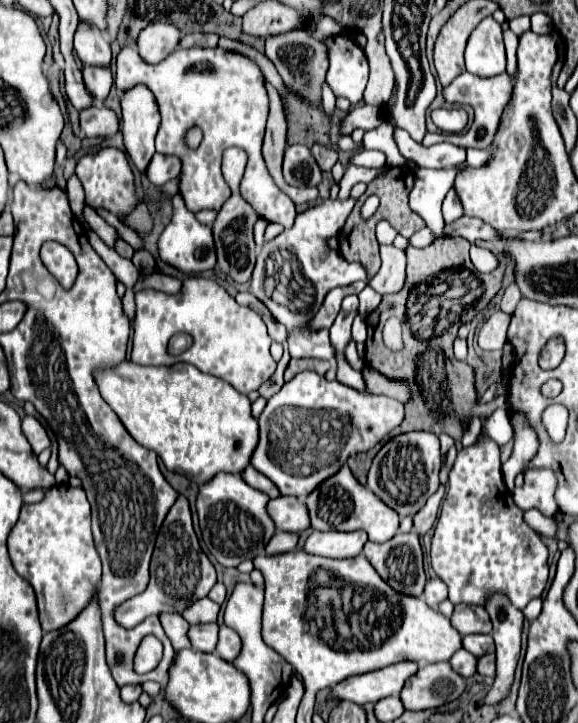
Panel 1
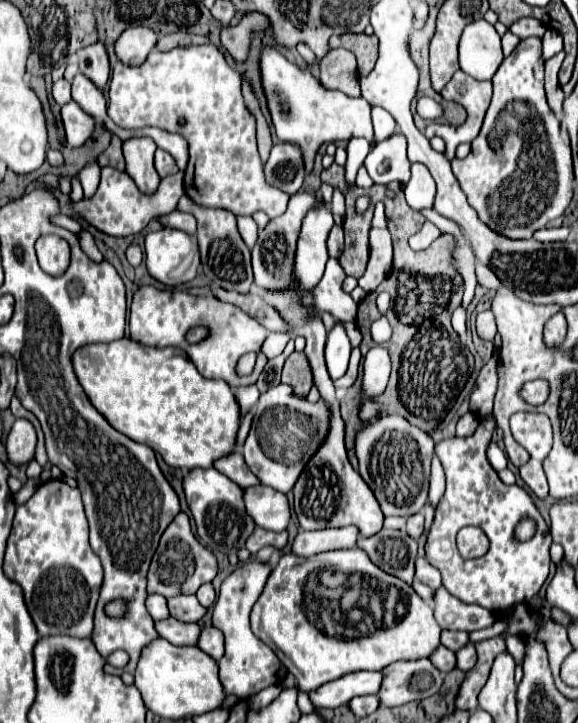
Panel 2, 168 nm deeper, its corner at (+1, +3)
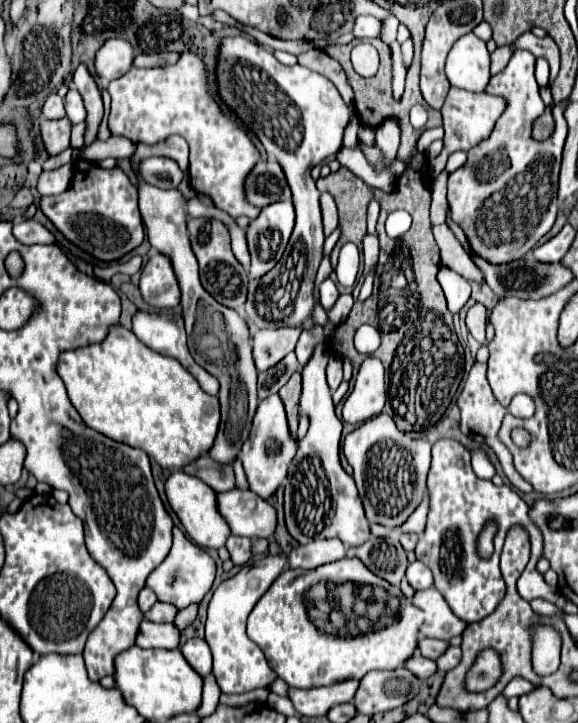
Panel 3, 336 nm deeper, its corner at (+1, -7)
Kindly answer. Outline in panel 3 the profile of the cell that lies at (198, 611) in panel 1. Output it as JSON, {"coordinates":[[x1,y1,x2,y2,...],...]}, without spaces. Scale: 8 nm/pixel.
{"coordinates":[[156,603,156,607,152,607,152,611,146,617,158,623,174,623,176,615,178,615,178,609,172,607,170,603]]}

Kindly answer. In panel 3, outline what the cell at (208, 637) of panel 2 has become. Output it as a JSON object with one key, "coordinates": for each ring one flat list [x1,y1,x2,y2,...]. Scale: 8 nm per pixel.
{"coordinates":[[190,639,180,649,182,649,182,655,186,657,186,661,202,677,210,675,210,671,212,671,212,651,210,651,210,647,208,647,208,643,204,639]]}

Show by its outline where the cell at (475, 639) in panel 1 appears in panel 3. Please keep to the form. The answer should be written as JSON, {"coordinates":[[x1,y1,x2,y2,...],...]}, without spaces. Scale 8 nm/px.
{"coordinates":[[420,637,420,653,428,659,438,659,440,655,444,655,444,651,448,649,448,641,440,641,440,639,426,639]]}

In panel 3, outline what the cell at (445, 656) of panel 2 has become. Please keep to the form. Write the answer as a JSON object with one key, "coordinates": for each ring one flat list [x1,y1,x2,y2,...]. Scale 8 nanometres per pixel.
{"coordinates":[[420,653,412,655,412,659,408,659,406,667,408,667,418,679,428,679,428,677,432,677,432,675,436,673,436,669,438,669,438,667,436,667,436,661,426,659,426,657,422,657]]}

